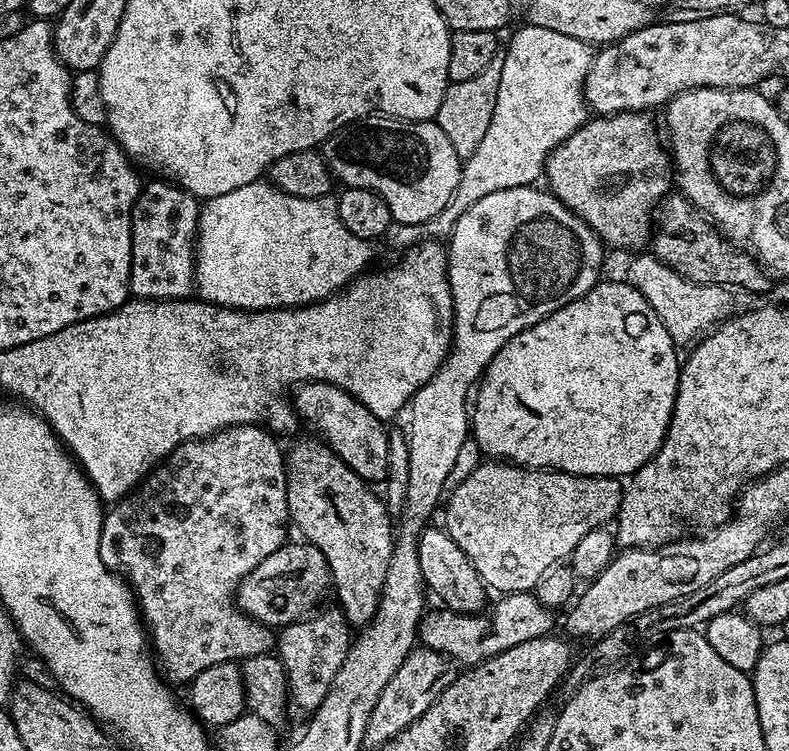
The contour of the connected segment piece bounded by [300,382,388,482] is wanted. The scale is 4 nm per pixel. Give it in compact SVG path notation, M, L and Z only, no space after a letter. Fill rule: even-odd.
M308 382L303 385L304 393L300 400L304 404L316 404L316 420L320 423L319 435L323 437L329 448L336 453L342 462L354 474L364 481L380 482L388 479L388 432L385 425L366 405L360 404L349 393L336 385L319 382Z

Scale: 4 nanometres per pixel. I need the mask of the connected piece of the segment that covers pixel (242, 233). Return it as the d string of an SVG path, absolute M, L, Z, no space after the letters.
M268 182L247 184L238 186L238 190L230 190L230 194L213 196L201 207L198 231L194 236L194 284L198 289L199 299L205 302L210 297L216 296L216 292L220 292L220 290L236 290L236 296L256 296L256 310L305 306L333 295L337 290L345 287L350 278L363 273L367 269L364 267L372 260L372 247L373 245L369 241L360 240L354 234L350 234L350 230L346 230L346 226L342 226L342 218L336 212L335 203L331 199L311 200L301 196L291 196L288 192L283 192L281 188Z

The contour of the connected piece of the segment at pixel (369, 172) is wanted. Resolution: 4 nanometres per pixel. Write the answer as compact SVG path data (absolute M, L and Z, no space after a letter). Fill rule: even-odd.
M373 114L329 136L322 145L322 155L333 177L341 185L350 188L369 188L388 204L393 221L417 226L434 218L452 201L454 190L460 181L462 159L452 149L451 142L435 119L393 120L390 116Z

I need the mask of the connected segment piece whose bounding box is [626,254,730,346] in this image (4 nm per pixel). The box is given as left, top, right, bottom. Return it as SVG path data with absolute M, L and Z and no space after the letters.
M640 254L628 268L627 283L632 284L650 302L660 321L666 326L670 338L678 346L715 327L726 315L730 300L725 287L714 284L696 284L678 274L669 264L663 264L654 254Z

